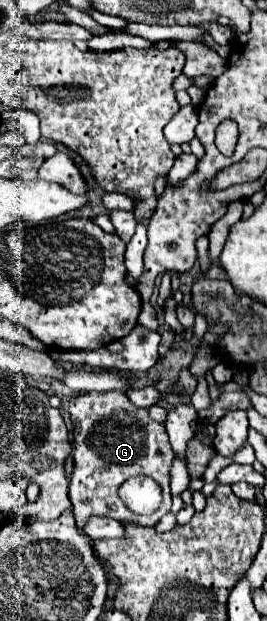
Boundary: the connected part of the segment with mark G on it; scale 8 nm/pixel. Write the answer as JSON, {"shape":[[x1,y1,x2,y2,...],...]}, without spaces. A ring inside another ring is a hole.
{"shape":[[120,391,76,395,68,403,68,413,74,423,74,471,70,475,68,495,76,525,82,529,90,515,104,515,118,521,134,521,154,527,172,507,170,467,174,453,164,423,150,419,148,409,136,407],[134,475,148,475,162,487,162,503,152,515,132,513,118,497,120,485]]}

